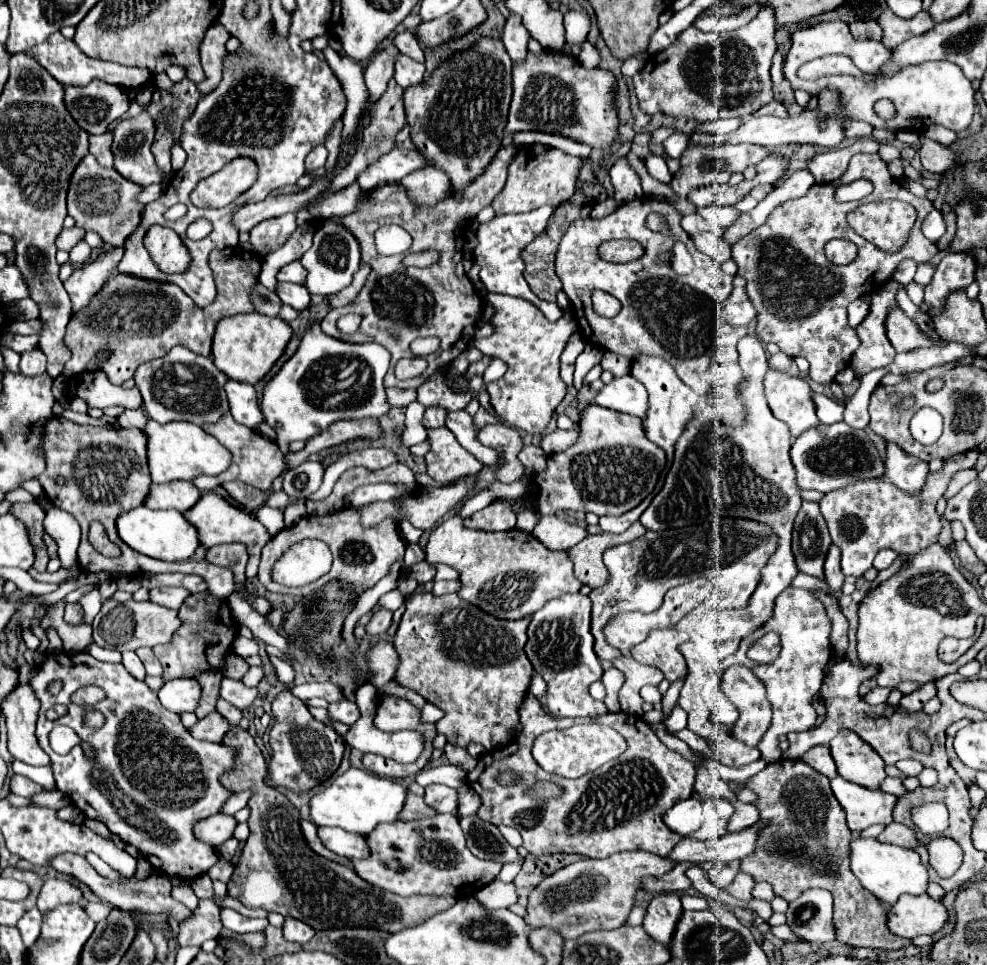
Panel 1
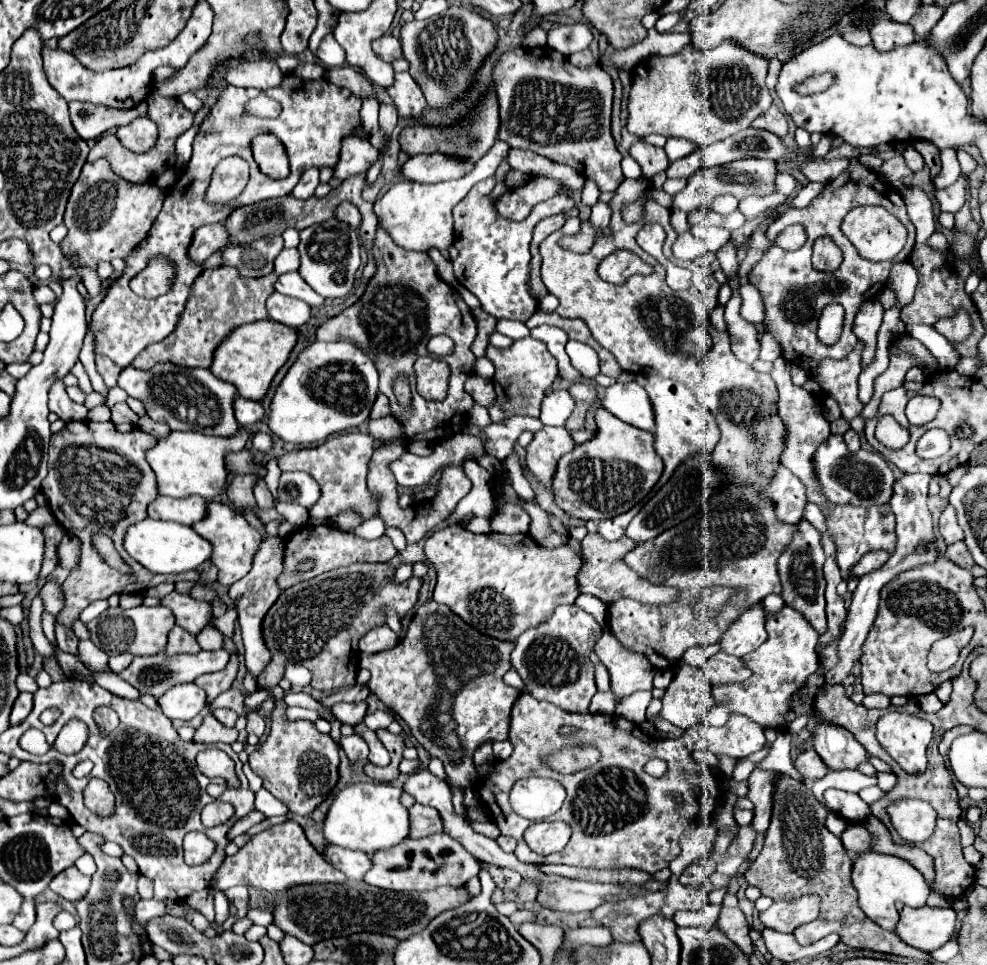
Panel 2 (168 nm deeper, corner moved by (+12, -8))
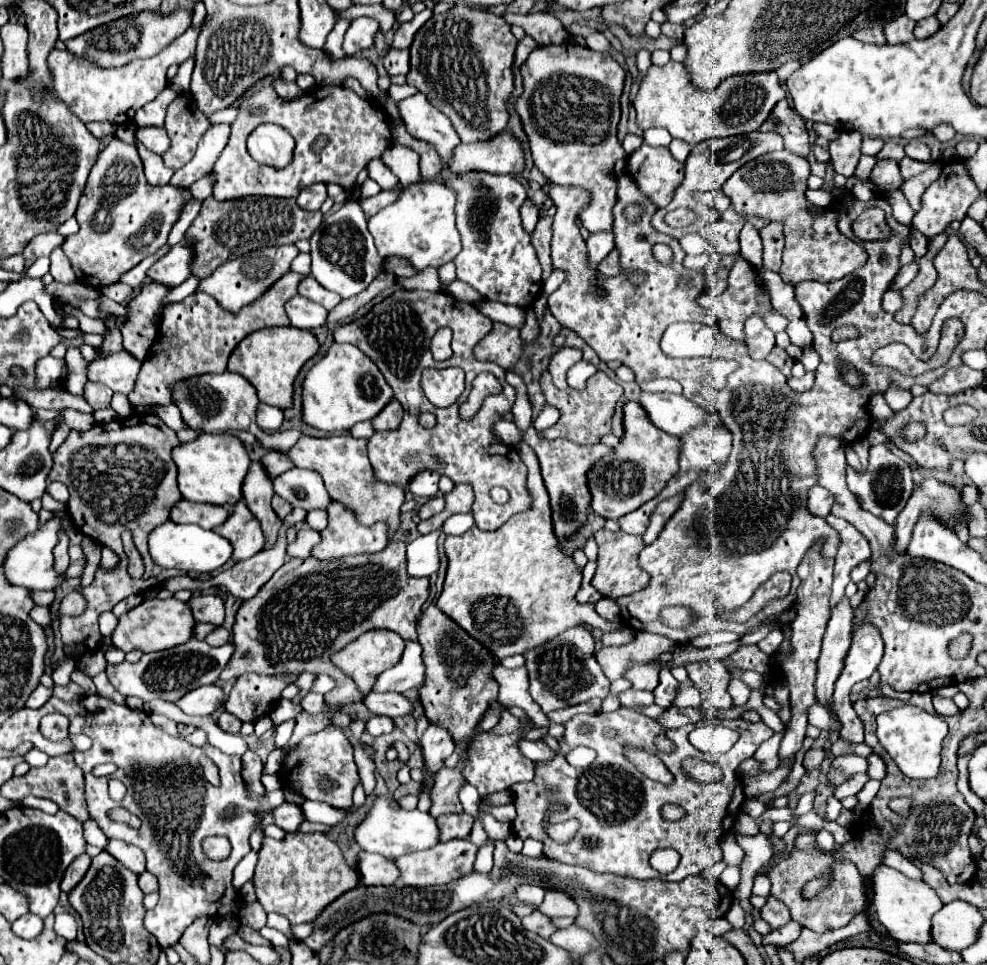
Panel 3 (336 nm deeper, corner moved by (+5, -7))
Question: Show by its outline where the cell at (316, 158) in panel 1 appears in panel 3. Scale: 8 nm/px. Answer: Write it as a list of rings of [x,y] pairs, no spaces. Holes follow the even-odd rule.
[[[315,183],[311,187],[305,187],[299,197],[297,197],[297,205],[307,209],[307,211],[319,211],[323,201],[327,199],[327,187],[323,183]]]

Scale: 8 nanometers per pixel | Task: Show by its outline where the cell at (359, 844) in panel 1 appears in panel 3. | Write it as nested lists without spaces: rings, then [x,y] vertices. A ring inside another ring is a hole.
[[[365,851],[359,855],[359,873],[363,875],[365,885],[397,885],[401,879],[395,863]]]

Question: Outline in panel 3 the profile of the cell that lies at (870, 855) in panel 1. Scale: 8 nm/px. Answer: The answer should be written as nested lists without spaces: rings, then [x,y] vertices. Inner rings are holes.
[[[879,865],[875,869],[871,905],[877,921],[899,943],[931,943],[931,917],[943,907],[937,893],[925,881],[909,879],[887,865]]]

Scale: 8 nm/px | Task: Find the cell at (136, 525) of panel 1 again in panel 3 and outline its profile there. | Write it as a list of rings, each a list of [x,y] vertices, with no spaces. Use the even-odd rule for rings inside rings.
[[[167,521],[151,531],[149,553],[151,553],[153,561],[161,567],[181,569],[181,571],[199,575],[199,573],[209,573],[209,571],[223,567],[231,559],[233,547],[225,537],[217,535],[215,531],[207,531],[207,529],[201,529],[195,525],[177,525],[177,523]]]

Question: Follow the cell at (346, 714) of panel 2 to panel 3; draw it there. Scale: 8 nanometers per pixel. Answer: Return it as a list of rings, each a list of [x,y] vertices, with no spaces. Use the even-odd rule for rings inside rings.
[[[371,691],[363,703],[375,715],[401,717],[401,715],[413,713],[413,703],[401,693],[375,693],[375,691]]]

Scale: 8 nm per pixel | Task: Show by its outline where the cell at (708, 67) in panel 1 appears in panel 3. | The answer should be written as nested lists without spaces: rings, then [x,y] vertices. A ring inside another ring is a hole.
[[[669,61],[663,67],[651,67],[641,83],[641,89],[633,101],[637,111],[637,125],[645,131],[649,127],[663,127],[671,137],[683,139],[685,143],[699,143],[713,137],[729,137],[757,131],[767,119],[771,109],[785,91],[779,83],[775,71],[771,73],[751,73],[725,79],[715,93],[701,93],[689,81],[689,73],[681,63]]]

